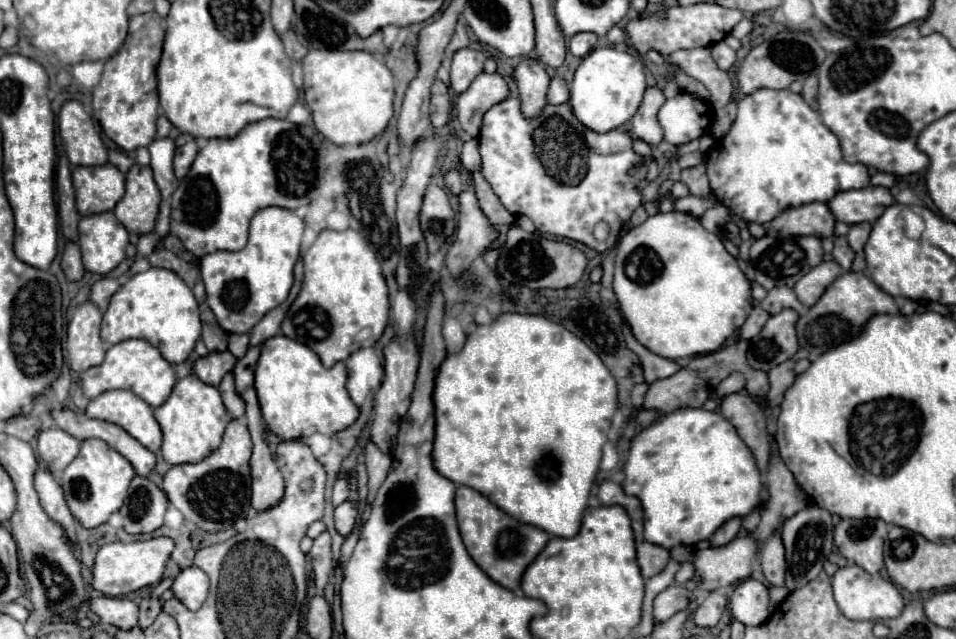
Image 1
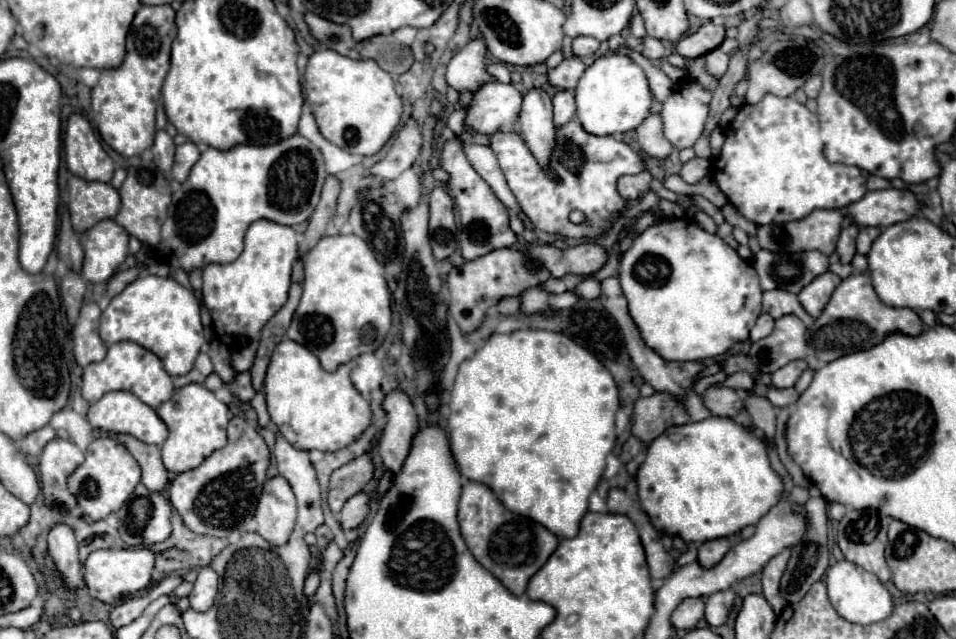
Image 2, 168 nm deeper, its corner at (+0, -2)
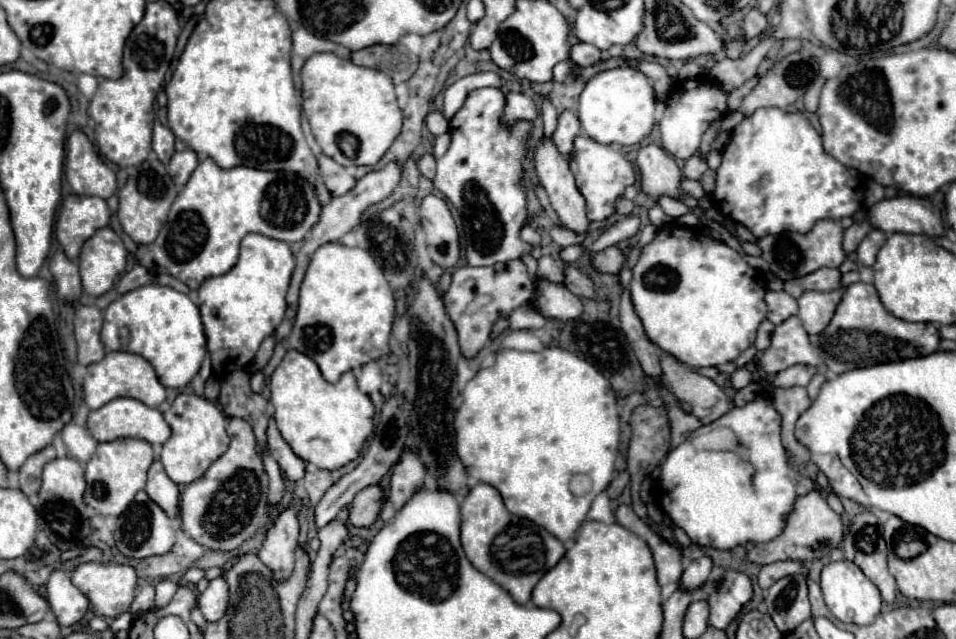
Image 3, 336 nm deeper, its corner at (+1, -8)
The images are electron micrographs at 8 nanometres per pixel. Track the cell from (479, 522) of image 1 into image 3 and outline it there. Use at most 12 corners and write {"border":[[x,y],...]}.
{"border":[[492,485],[462,501],[462,547],[520,605],[566,551]]}

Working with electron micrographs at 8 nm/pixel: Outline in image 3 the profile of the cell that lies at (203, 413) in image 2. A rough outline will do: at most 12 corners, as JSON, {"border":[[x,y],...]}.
{"border":[[180,393],[164,419],[166,475],[188,485],[228,449],[228,417]]}

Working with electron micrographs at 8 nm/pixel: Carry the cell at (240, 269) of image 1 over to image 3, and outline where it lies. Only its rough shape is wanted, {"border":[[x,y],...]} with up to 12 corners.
{"border":[[242,239],[200,285],[212,371],[246,369],[286,313],[288,243]]}

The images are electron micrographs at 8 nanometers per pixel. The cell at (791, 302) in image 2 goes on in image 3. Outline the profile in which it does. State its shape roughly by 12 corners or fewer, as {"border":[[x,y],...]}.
{"border":[[766,291],[768,319],[778,325],[798,313],[786,291]]}

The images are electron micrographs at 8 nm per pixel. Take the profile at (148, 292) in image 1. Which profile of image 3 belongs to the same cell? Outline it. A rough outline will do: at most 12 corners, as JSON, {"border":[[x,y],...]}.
{"border":[[142,285],[104,311],[102,343],[182,389],[206,355],[186,293]]}

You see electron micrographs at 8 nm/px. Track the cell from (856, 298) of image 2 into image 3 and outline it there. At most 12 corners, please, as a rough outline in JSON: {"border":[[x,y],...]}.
{"border":[[852,283],[818,343],[832,373],[938,349],[932,323]]}

